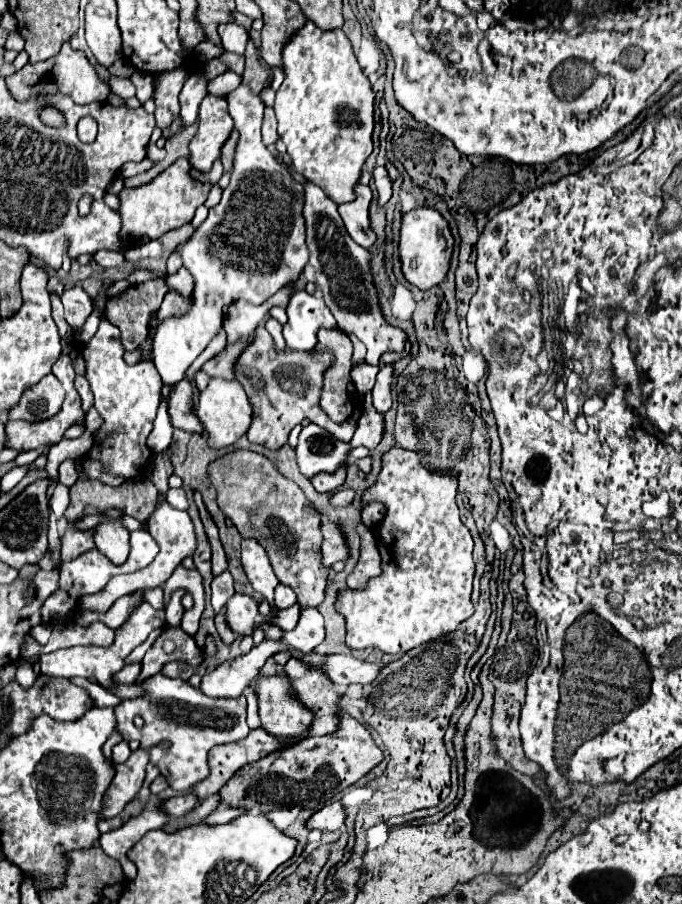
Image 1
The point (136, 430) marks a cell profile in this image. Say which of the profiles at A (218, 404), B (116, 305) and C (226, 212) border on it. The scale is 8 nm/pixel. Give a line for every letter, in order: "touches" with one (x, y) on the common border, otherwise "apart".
A: apart
B: touches (121, 341)
C: touches (158, 371)

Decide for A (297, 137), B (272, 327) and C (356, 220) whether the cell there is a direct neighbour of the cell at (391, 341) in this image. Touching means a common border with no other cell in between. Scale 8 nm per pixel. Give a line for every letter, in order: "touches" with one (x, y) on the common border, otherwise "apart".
A: touches (323, 191)
B: apart
C: touches (348, 232)

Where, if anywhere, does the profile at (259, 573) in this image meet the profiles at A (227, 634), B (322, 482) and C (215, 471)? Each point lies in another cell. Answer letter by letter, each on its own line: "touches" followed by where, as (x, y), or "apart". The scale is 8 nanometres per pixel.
A: apart
B: apart
C: touches (266, 553)

